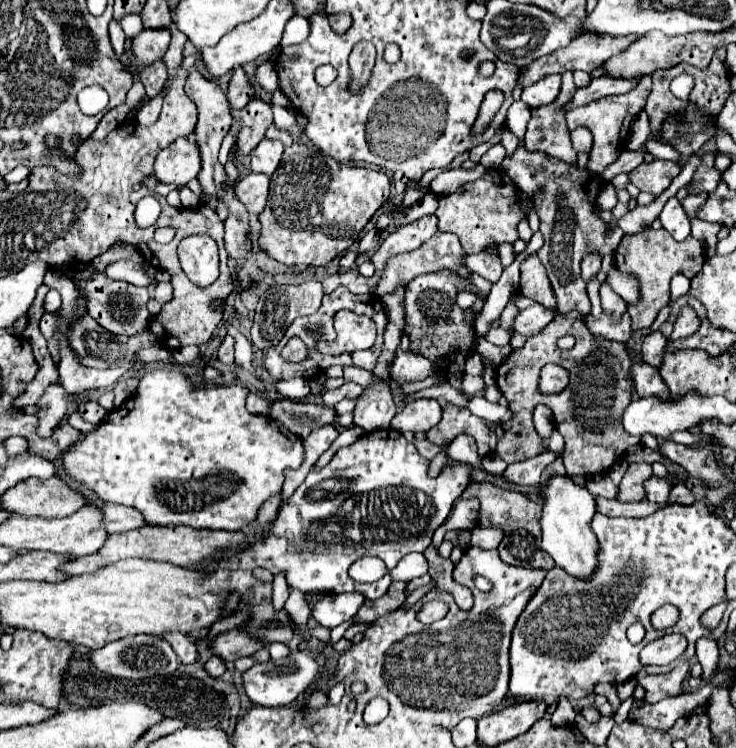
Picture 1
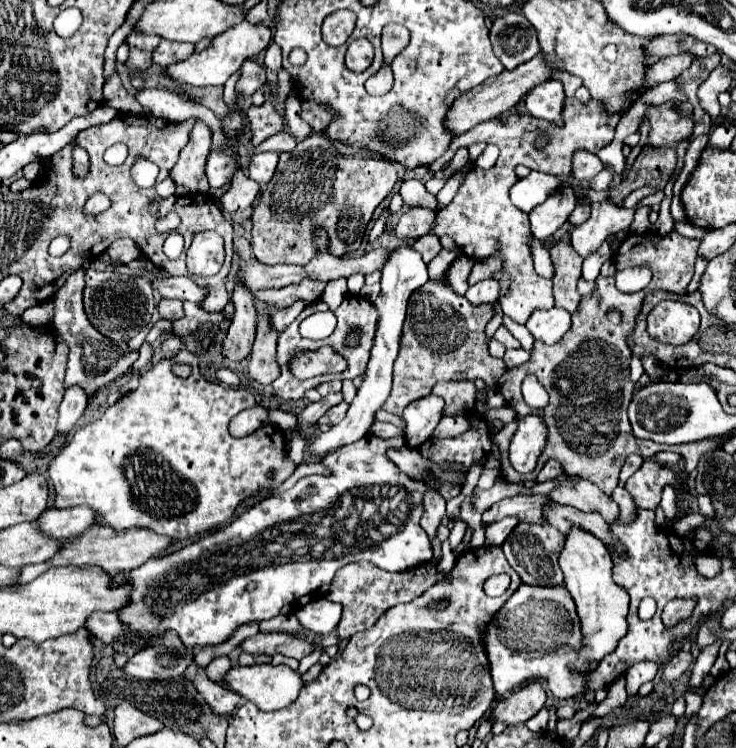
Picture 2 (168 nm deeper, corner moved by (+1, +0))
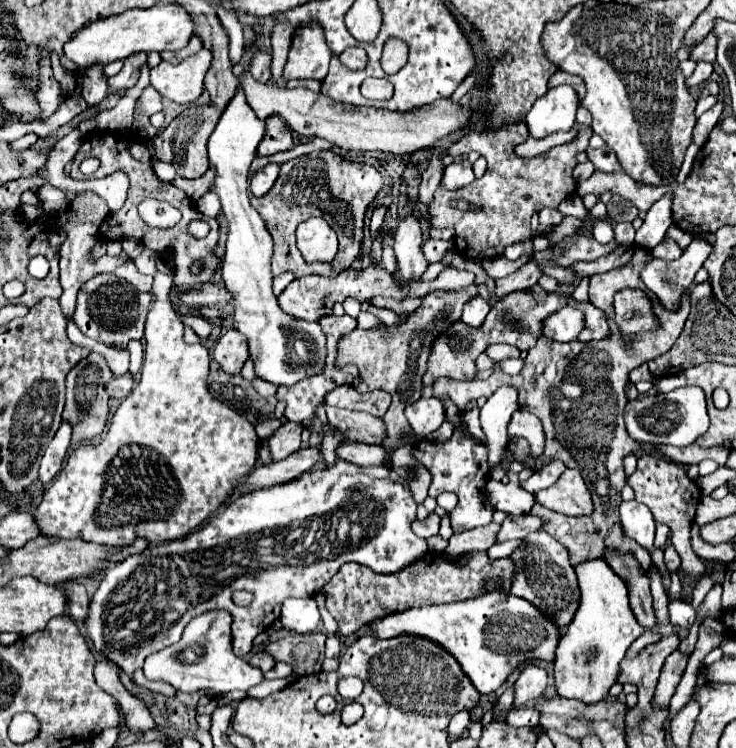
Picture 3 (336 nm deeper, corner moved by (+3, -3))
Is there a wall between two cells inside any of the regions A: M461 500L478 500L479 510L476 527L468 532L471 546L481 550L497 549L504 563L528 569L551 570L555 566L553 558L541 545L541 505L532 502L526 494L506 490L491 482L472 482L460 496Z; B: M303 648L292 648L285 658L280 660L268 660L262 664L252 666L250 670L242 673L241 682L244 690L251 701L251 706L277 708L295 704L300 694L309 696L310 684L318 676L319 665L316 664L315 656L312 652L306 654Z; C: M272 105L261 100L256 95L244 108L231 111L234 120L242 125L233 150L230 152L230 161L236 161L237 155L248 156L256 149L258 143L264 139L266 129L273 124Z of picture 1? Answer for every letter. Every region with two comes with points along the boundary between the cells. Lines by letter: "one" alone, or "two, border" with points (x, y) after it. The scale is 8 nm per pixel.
A: two, border (476, 527), (500, 529), (502, 536), (497, 548)
B: one
C: one

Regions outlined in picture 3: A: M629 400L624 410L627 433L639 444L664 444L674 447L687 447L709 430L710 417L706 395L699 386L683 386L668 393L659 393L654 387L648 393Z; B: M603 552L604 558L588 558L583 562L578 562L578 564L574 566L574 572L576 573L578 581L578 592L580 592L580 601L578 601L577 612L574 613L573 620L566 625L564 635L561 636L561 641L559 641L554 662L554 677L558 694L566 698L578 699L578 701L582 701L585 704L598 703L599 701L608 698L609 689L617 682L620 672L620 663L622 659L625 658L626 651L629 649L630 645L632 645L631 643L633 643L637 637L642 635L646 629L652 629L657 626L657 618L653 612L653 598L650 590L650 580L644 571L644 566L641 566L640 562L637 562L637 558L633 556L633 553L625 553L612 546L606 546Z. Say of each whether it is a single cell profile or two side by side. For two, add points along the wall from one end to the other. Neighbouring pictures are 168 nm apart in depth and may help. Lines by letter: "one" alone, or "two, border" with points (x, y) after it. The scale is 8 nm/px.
A: one
B: two, border (605, 558), (610, 567), (625, 584), (629, 606), (634, 617), (646, 628)

